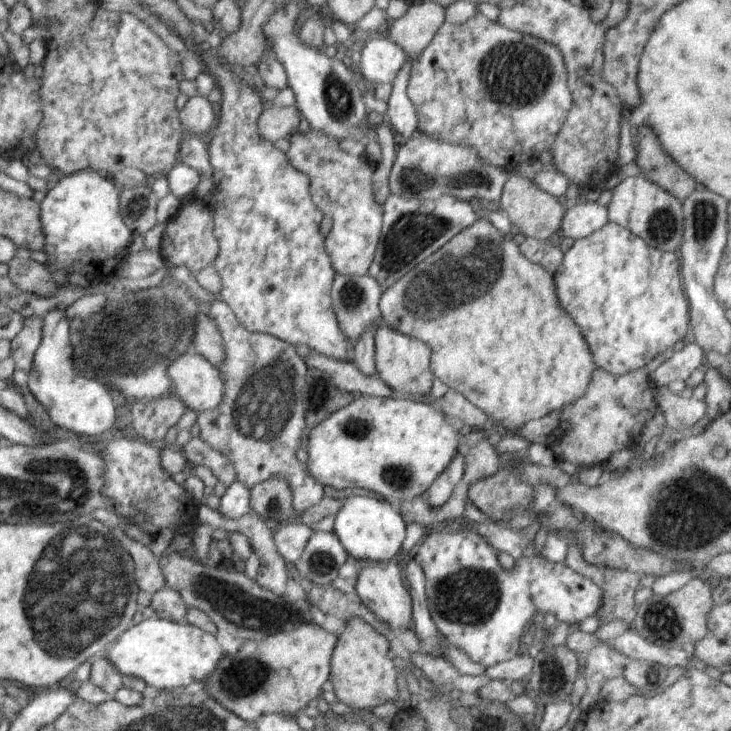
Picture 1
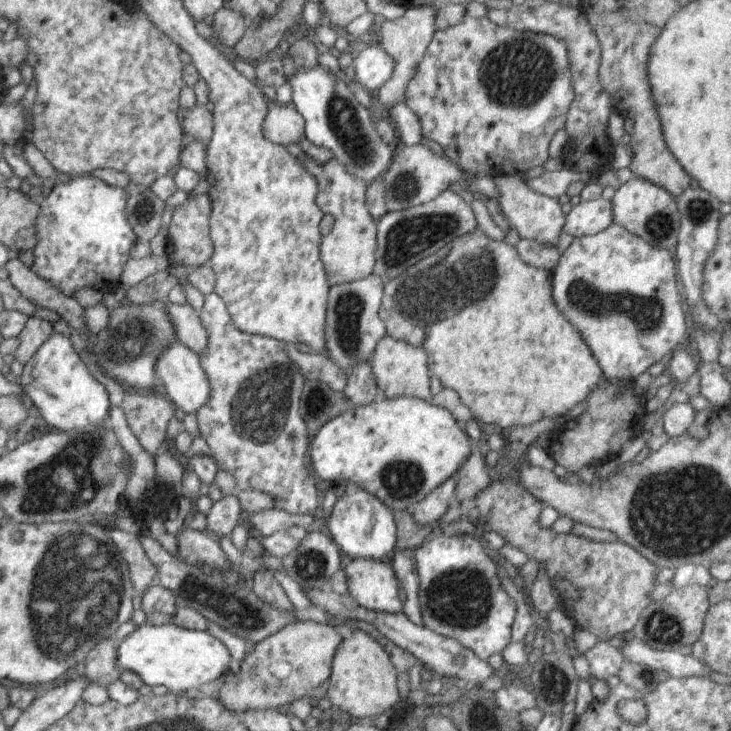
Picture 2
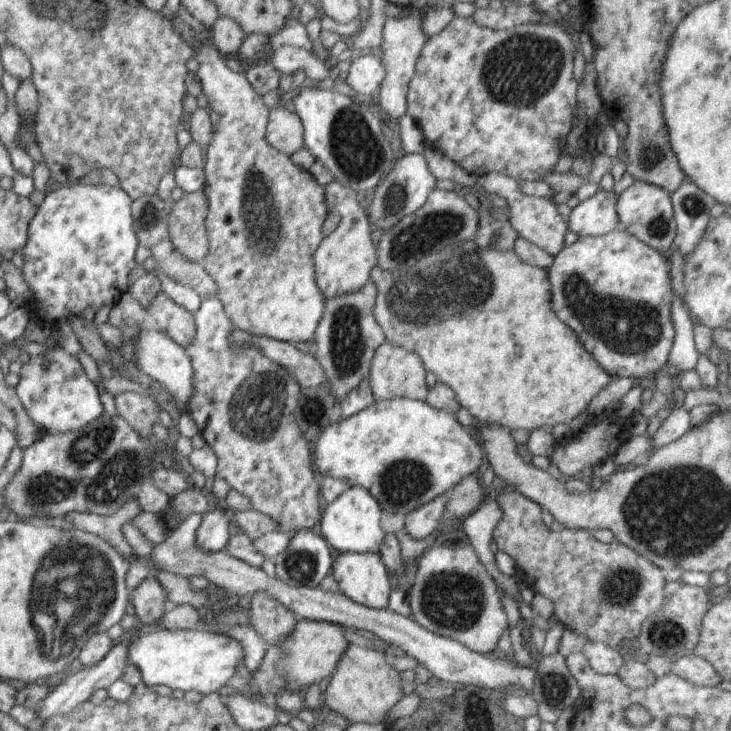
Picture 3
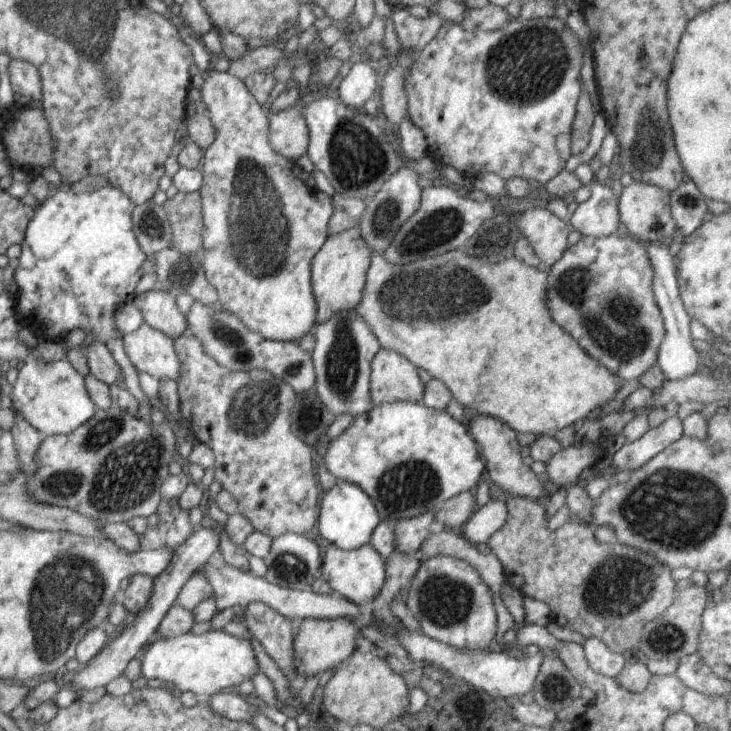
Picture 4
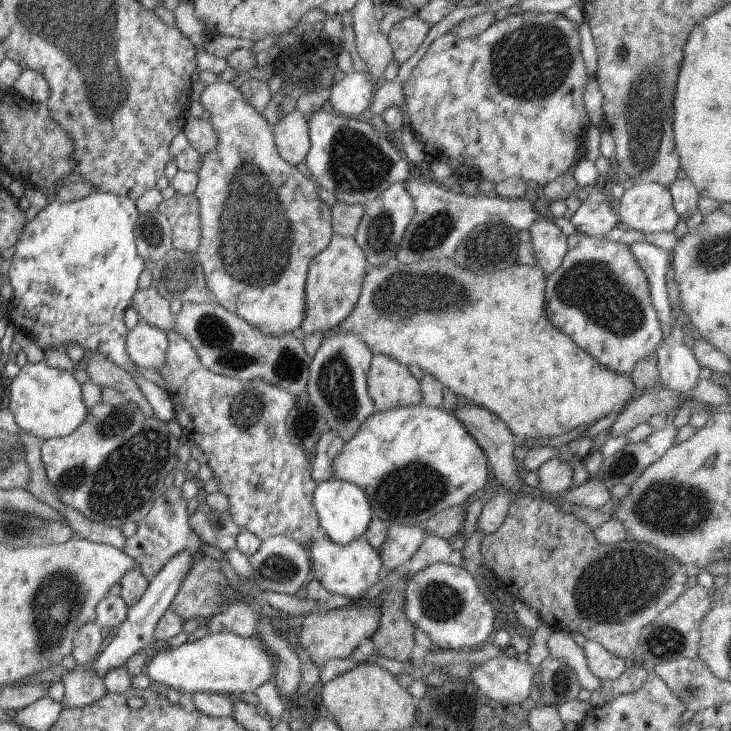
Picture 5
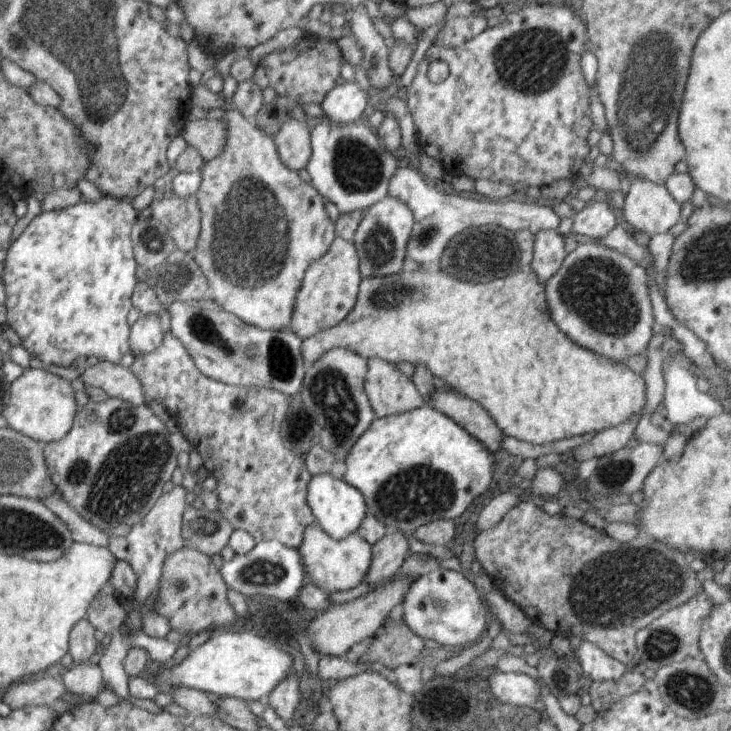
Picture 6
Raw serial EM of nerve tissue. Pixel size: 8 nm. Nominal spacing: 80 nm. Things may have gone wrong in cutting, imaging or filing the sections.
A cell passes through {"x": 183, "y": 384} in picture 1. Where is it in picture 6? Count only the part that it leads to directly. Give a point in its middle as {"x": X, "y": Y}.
{"x": 146, "y": 336}

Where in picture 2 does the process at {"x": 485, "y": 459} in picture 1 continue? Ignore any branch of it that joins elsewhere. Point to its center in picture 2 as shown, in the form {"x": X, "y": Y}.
{"x": 473, "y": 478}

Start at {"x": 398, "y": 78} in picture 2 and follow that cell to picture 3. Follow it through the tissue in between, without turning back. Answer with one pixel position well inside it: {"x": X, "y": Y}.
{"x": 403, "y": 38}

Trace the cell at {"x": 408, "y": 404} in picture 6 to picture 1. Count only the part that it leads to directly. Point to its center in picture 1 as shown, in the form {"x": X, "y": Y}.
{"x": 404, "y": 363}

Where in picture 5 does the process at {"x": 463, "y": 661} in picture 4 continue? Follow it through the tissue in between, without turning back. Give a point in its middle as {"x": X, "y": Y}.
{"x": 505, "y": 679}

